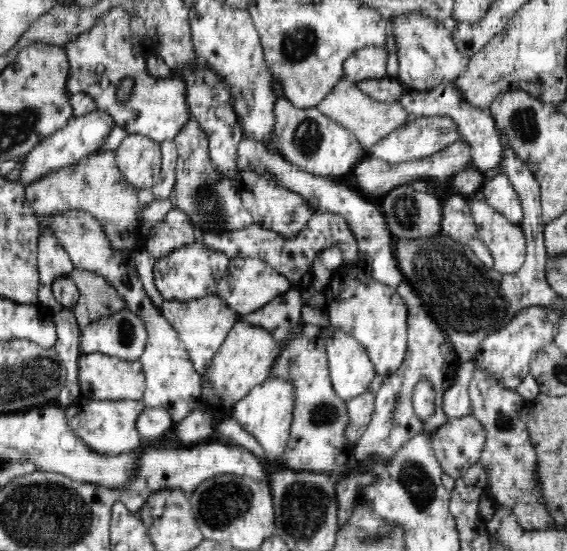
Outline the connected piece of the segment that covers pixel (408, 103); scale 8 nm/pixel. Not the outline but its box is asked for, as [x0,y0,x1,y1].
[400,82,504,173]

